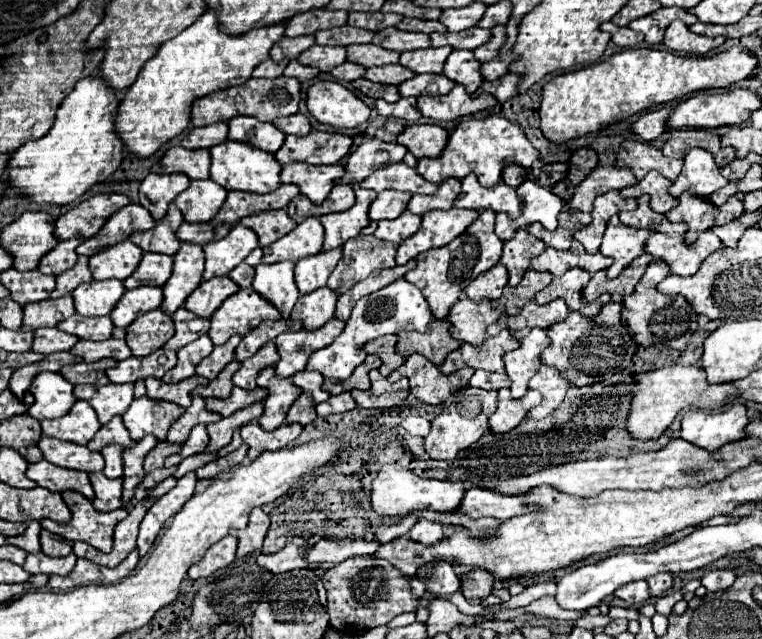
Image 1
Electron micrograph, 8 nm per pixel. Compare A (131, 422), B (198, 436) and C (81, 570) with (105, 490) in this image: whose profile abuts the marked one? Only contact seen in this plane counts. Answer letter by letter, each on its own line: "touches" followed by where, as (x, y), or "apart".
A: apart
B: apart
C: apart

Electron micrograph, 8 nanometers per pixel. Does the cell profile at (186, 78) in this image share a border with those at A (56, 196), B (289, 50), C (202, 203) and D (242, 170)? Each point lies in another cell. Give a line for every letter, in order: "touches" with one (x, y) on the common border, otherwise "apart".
A: touches (115, 129)
B: touches (273, 44)
C: apart
D: apart

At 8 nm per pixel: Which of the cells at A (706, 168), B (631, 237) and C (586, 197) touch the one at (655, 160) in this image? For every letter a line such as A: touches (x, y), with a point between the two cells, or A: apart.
A: touches (680, 170)
B: apart
C: touches (628, 168)

